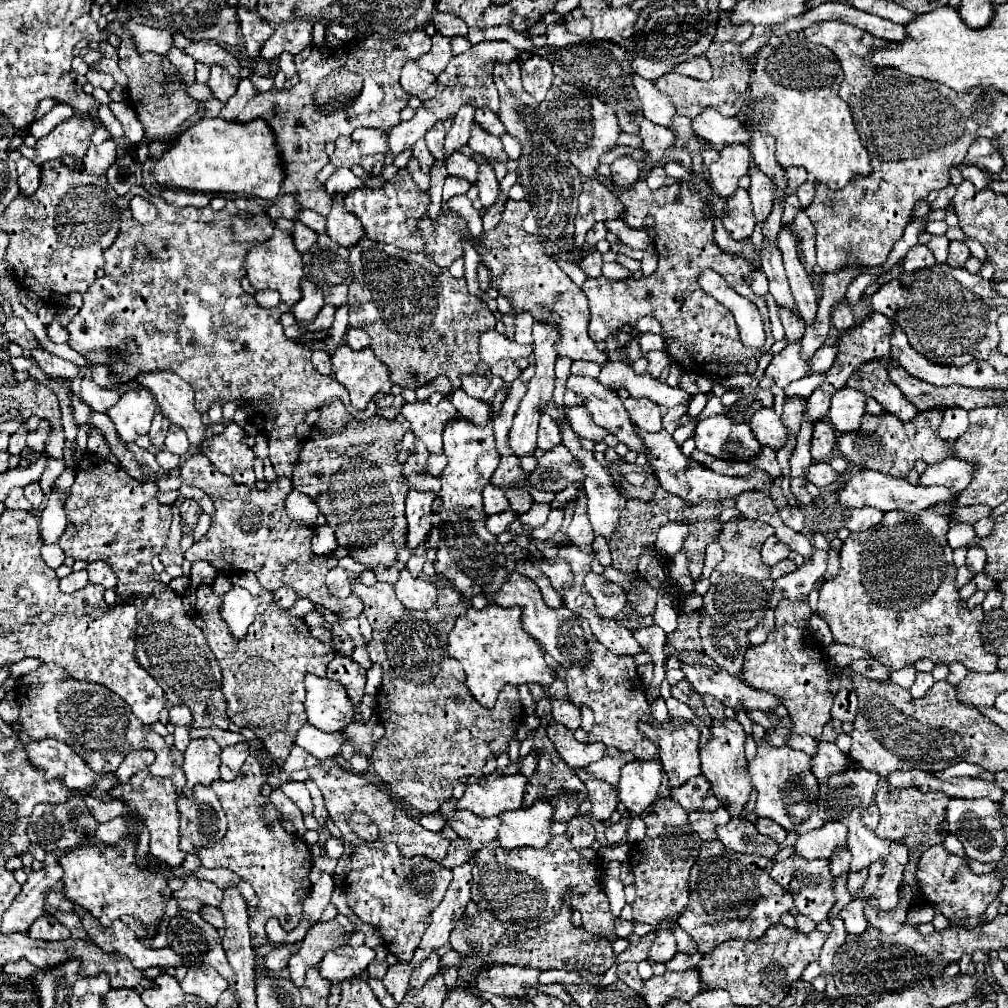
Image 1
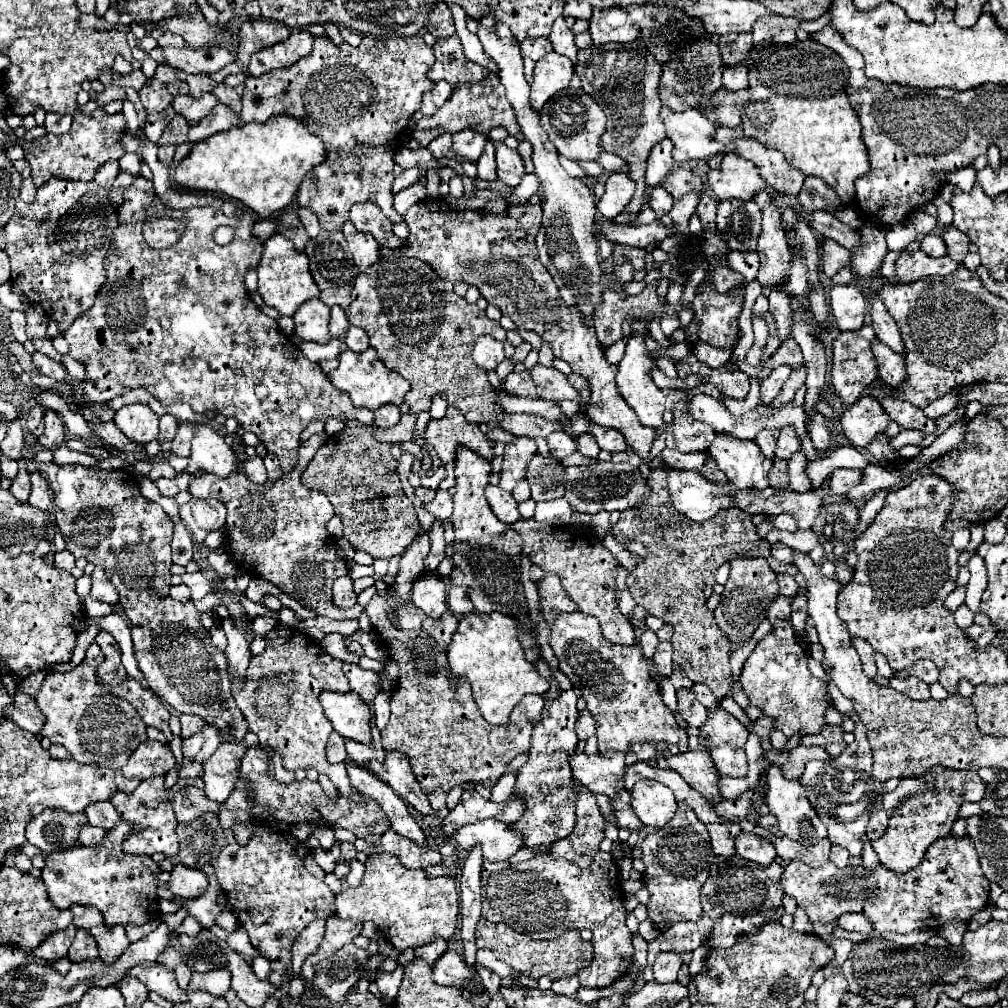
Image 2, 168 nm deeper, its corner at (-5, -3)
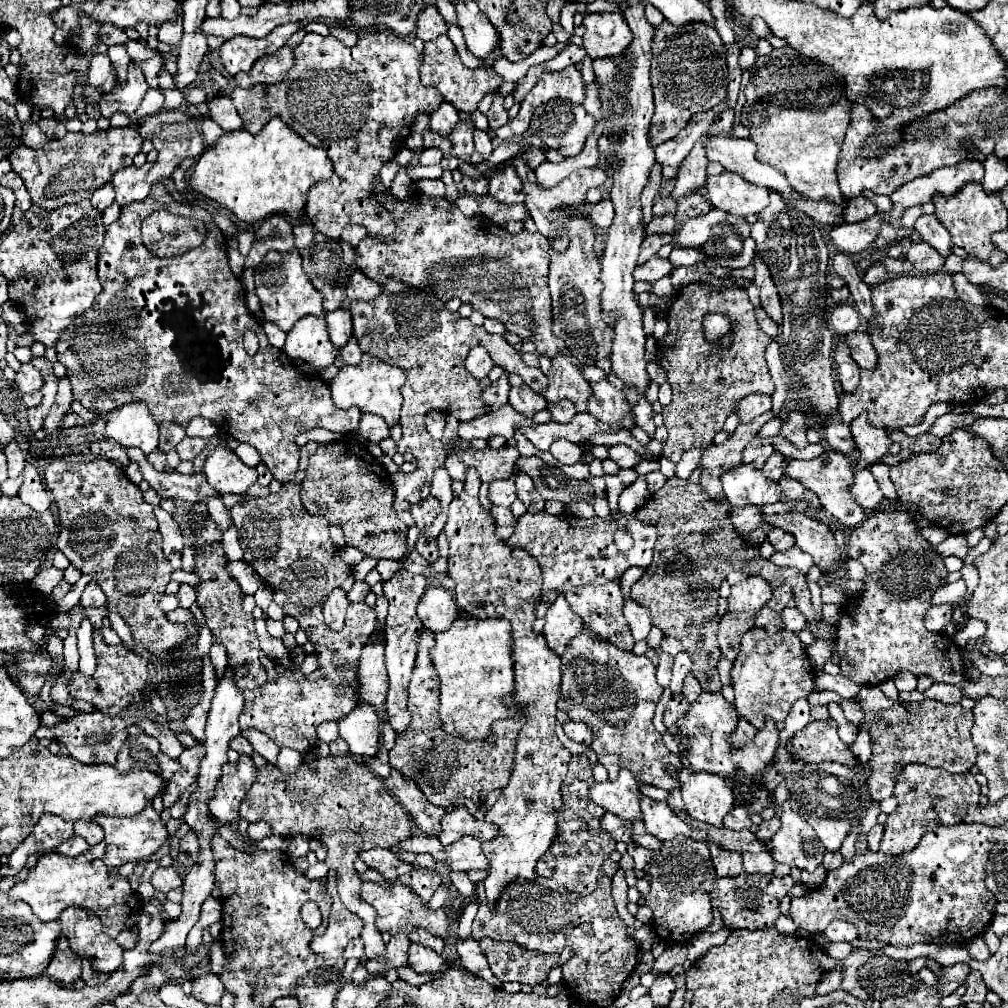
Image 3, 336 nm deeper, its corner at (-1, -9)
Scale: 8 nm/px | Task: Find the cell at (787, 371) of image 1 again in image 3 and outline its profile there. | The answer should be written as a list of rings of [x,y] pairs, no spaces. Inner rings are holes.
[[[748,394],[746,398],[740,400],[740,404],[736,406],[736,412],[740,414],[742,422],[750,422],[770,408],[772,408],[770,394]]]

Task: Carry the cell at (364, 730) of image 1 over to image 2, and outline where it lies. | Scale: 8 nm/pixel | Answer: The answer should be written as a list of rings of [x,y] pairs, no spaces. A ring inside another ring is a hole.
[[[388,752],[386,762],[368,762],[366,768],[372,770],[382,782],[388,782],[388,786],[392,786],[396,790],[396,794],[400,794],[400,798],[408,806],[412,806],[416,812],[420,812],[422,816],[440,816],[440,818],[444,818],[450,812],[448,808],[434,810],[430,806],[430,800],[424,794],[424,790],[420,788],[420,784],[416,782],[416,776],[410,768],[410,762],[404,754]]]

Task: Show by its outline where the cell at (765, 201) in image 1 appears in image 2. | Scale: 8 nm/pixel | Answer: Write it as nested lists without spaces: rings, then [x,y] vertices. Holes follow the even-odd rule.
[[[774,202],[762,208],[762,232],[758,236],[758,256],[760,256],[760,270],[756,280],[762,288],[774,288],[784,284],[790,268],[790,254],[788,254],[786,234],[780,226],[780,214],[776,214]]]

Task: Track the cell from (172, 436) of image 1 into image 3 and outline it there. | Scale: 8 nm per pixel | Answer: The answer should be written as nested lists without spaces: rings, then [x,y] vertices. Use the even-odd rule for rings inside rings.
[[[186,436],[186,438],[176,446],[176,452],[180,454],[182,460],[194,460],[206,444],[208,444],[208,442],[206,442],[204,438],[190,438],[190,436]]]

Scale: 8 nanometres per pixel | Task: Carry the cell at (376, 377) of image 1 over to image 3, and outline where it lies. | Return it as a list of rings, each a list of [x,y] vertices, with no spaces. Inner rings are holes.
[[[362,354],[362,362],[356,366],[344,364],[340,372],[330,380],[328,388],[332,392],[332,400],[338,408],[350,408],[358,406],[364,414],[376,414],[382,416],[388,426],[394,426],[400,418],[400,408],[402,408],[402,394],[400,388],[406,382],[406,374],[400,368],[388,366],[382,360]]]

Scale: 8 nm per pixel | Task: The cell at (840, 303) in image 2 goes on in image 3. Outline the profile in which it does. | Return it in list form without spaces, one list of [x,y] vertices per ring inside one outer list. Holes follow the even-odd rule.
[[[836,304],[830,312],[830,324],[838,336],[846,336],[848,332],[856,332],[860,326],[860,314],[852,304]]]

